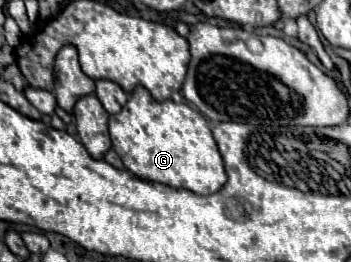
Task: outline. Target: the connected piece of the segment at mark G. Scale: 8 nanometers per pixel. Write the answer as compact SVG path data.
M142 86L130 94L130 98L120 114L110 116L110 138L112 138L114 150L122 158L124 166L138 178L160 182L160 184L166 184L172 188L186 188L196 194L214 194L228 180L224 160L220 158L218 146L214 142L214 136L212 136L212 130L210 130L206 118L184 102L182 104L176 104L172 100L156 102L148 94L148 90L144 90Z

